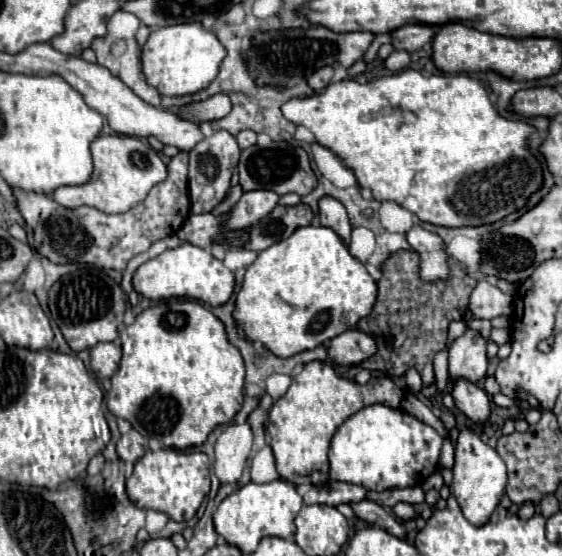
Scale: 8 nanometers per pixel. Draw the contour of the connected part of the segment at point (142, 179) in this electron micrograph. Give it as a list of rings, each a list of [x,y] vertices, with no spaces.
[[[121,134],[99,136],[91,144],[91,152],[95,164],[91,180],[83,186],[67,186],[53,192],[53,200],[59,202],[61,206],[65,208],[93,206],[105,214],[123,214],[135,208],[155,184],[167,178],[167,168],[159,158],[159,154],[139,138],[121,136]]]

